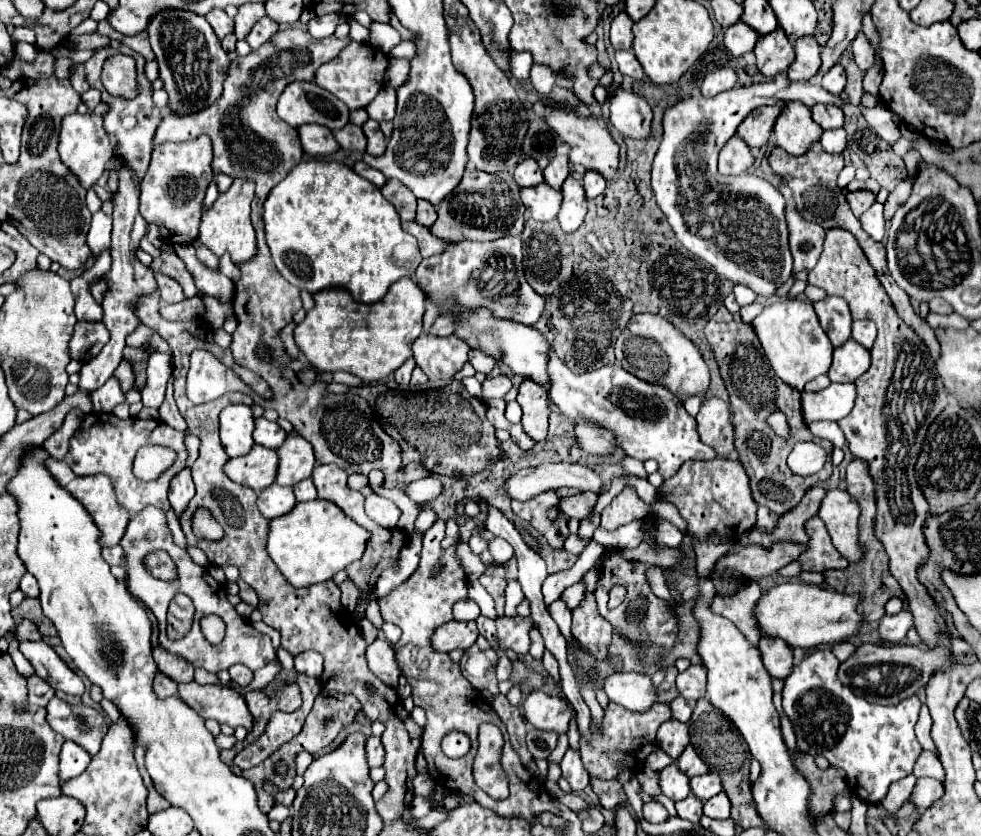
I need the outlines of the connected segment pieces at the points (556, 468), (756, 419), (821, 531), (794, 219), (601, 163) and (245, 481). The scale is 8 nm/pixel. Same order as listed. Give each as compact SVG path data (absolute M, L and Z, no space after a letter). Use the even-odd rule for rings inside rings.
M559 462L559 464L539 464L533 468L523 468L515 476L511 476L505 484L505 492L511 500L531 500L533 496L557 490L557 488L577 488L577 490L591 490L601 494L603 482L599 474L591 468L573 464L573 462Z
M725 306L711 318L711 322L705 326L705 336L711 344L711 350L715 352L717 364L721 368L721 376L725 380L725 386L731 396L731 410L735 412L733 424L735 424L735 446L741 454L741 464L747 470L747 476L751 480L753 498L757 504L767 506L773 514L783 516L787 510L795 508L803 494L815 486L817 482L823 482L831 476L831 452L833 444L825 442L827 450L827 464L819 474L813 476L797 476L787 466L787 456L793 450L793 446L801 440L813 440L813 434L809 432L801 413L801 394L780 378L775 378L775 372L771 370L771 364L765 358L765 352L761 348L761 342L753 330L751 324L745 324L739 314L731 314ZM771 410L783 410L789 424L787 438L779 438L769 426L767 426L767 414Z
M815 516L807 522L807 534L811 536L807 544L807 552L801 554L799 562L803 564L805 570L815 570L815 572L825 572L825 570L843 570L849 562L835 550L831 536L827 534L827 528L823 522Z
M779 184L779 192L787 200L785 220L789 228L789 248L793 256L793 272L811 270L823 252L825 228L815 222L807 222L799 214L795 200L791 198L791 188L787 184Z
M547 108L545 118L547 118L547 124L563 138L563 142L567 142L571 146L569 160L573 164L583 166L585 170L595 170L605 180L615 180L617 170L619 170L619 146L611 138L609 130L603 128L603 120L579 118L575 112L569 112L569 110L551 110L551 108Z
M253 446L249 454L231 458L225 466L223 472L227 474L229 480L247 486L255 492L265 490L275 482L277 474L277 452L265 446Z

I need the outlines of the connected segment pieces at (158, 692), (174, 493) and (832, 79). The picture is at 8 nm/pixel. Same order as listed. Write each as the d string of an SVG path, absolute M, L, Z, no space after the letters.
M159 672L159 674L155 676L153 690L155 690L155 696L157 696L157 698L167 698L167 696L173 696L173 694L177 692L177 684L175 684L171 678L167 678L167 674Z
M185 468L171 480L171 488L169 488L169 502L171 502L177 518L181 518L181 514L185 512L193 494L195 494L195 486L191 480L191 472L189 472L189 468Z
M837 64L837 66L833 66L825 76L823 76L823 80L821 80L821 86L829 92L829 94L833 94L833 96L839 96L841 92L843 92L843 88L845 88L845 70L843 70L843 66L841 64Z

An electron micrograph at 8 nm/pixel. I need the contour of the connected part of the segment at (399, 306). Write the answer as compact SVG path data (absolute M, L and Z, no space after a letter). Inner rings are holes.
M413 278L391 284L385 298L373 304L353 302L343 288L327 288L315 294L315 308L295 328L295 340L305 358L321 372L345 370L363 382L379 382L413 356L411 344L423 332L425 294Z

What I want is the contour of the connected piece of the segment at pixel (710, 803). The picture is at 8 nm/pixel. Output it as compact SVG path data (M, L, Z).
M725 792L705 802L705 816L709 818L729 818L729 810L731 810L731 802Z

